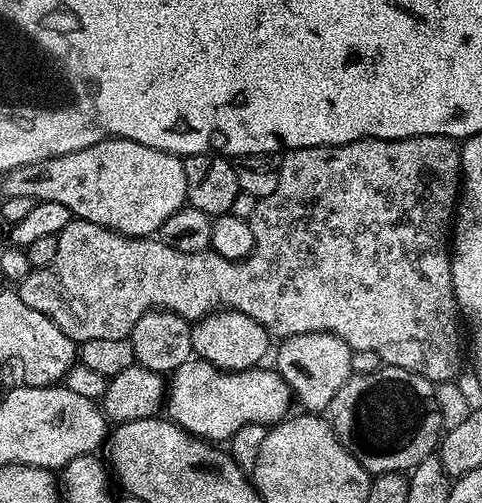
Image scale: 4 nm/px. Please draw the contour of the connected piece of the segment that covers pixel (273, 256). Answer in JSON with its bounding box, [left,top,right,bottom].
[18,137,462,383]

